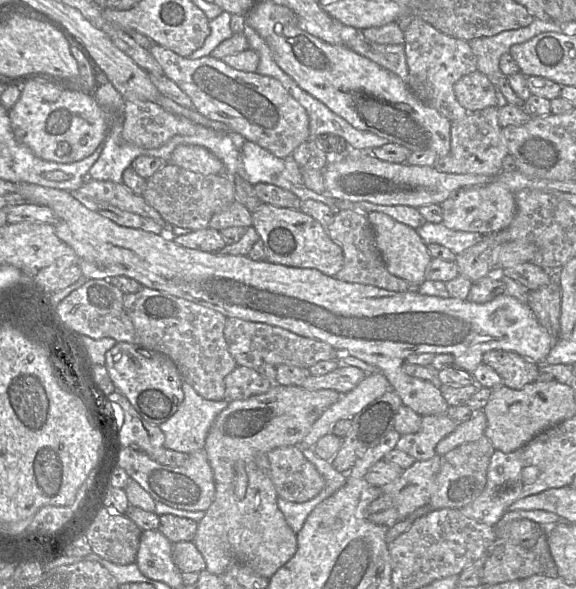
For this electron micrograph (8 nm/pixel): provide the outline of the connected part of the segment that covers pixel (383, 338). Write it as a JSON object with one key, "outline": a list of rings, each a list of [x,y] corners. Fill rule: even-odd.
{"outline":[[[18,182],[16,185],[16,193],[20,194],[27,203],[35,203],[37,205],[48,206],[54,213],[55,233],[60,240],[69,245],[76,253],[79,265],[82,271],[82,275],[87,279],[104,279],[114,276],[126,276],[139,282],[143,287],[156,289],[164,293],[173,295],[175,297],[183,298],[188,301],[192,301],[199,305],[208,307],[219,313],[223,314],[226,318],[233,317],[239,318],[245,321],[266,323],[268,325],[281,327],[297,335],[323,341],[334,347],[339,351],[340,355],[350,355],[357,359],[360,359],[368,364],[371,364],[378,368],[378,372],[381,372],[387,378],[390,383],[391,390],[396,392],[402,403],[418,413],[421,416],[425,415],[439,415],[446,414],[448,410],[448,403],[441,394],[439,384],[437,381],[426,381],[416,377],[408,375],[404,369],[403,364],[408,356],[420,353],[433,353],[433,354],[451,354],[454,357],[454,365],[473,373],[473,371],[482,363],[482,357],[484,353],[490,350],[505,350],[512,351],[520,356],[523,356],[534,363],[542,364],[545,362],[547,355],[551,348],[555,345],[558,339],[553,338],[550,333],[538,322],[534,312],[530,306],[526,303],[520,302],[518,299],[508,295],[502,294],[495,297],[493,300],[487,303],[473,303],[466,300],[460,300],[452,297],[442,298],[437,296],[422,295],[418,291],[408,292],[394,292],[383,288],[379,288],[372,285],[349,283],[337,279],[335,276],[330,277],[314,268],[298,268],[291,267],[282,264],[271,263],[269,261],[254,261],[248,257],[248,255],[231,255],[231,254],[219,254],[200,251],[196,249],[189,249],[178,245],[174,242],[172,237],[163,234],[153,234],[141,229],[128,228],[120,226],[110,219],[98,214],[97,212],[87,209],[81,202],[75,199],[68,191],[62,189],[56,189],[51,187],[44,187],[33,183]]]}

